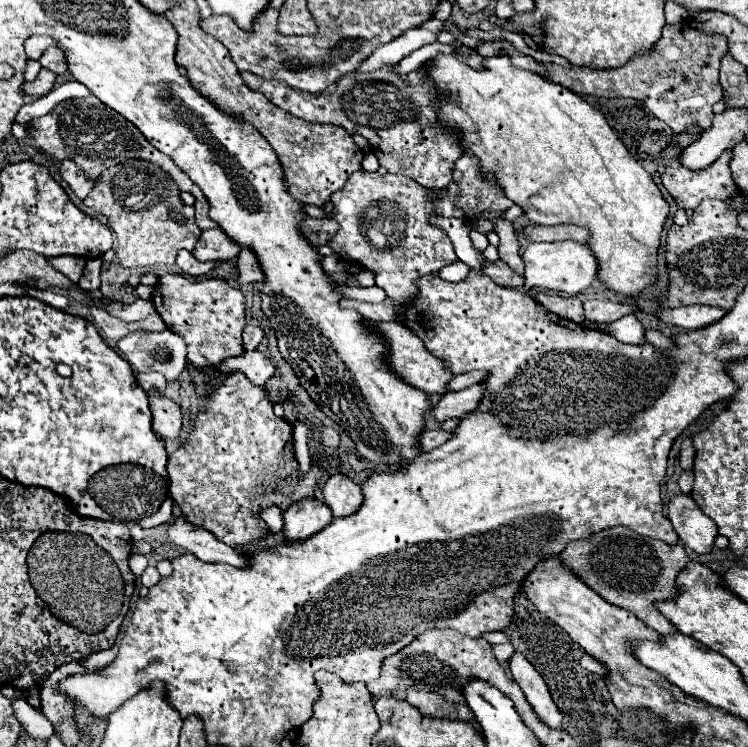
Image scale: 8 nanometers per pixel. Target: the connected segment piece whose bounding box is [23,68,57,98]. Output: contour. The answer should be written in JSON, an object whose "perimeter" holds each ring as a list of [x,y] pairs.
{"perimeter":[[[41,68],[39,76],[33,80],[33,82],[25,82],[25,94],[27,96],[33,96],[33,98],[39,98],[39,96],[45,96],[57,82],[57,74],[53,74],[51,70],[45,70]]]}

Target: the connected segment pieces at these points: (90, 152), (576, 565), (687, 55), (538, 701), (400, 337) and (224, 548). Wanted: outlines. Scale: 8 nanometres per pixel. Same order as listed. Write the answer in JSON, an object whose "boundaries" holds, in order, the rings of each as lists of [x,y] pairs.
{"boundaries":[[[[95,96],[89,98],[87,106],[77,106],[77,110],[69,108],[69,102],[61,102],[59,106],[53,108],[53,112],[31,122],[27,126],[27,130],[39,148],[43,148],[45,152],[49,152],[51,156],[55,156],[59,160],[65,160],[65,158],[75,160],[75,164],[85,168],[85,172],[89,172],[89,176],[93,176],[93,180],[97,180],[97,176],[101,172],[105,172],[105,168],[111,168],[111,166],[121,164],[121,162],[131,160],[131,158],[149,160],[153,164],[165,168],[165,172],[169,172],[169,176],[173,176],[175,184],[181,190],[187,190],[195,196],[195,222],[197,222],[197,226],[201,230],[209,230],[217,226],[207,216],[209,202],[205,200],[203,192],[173,164],[173,160],[169,160],[165,154],[157,152],[157,148],[153,148],[133,124],[129,124],[121,114],[117,114],[111,108],[107,108],[105,104],[101,104],[101,100],[97,100]]],[[[615,526],[593,534],[593,540],[575,540],[559,556],[589,588],[599,592],[607,602],[633,612],[647,626],[655,628],[661,636],[675,634],[677,628],[657,610],[655,602],[671,600],[677,596],[677,574],[689,562],[685,548],[651,540],[625,526]]],[[[681,22],[677,26],[665,26],[661,40],[643,58],[629,60],[625,68],[615,70],[591,70],[591,68],[565,68],[559,64],[543,64],[543,78],[563,84],[575,94],[605,96],[605,98],[637,98],[647,110],[671,126],[675,134],[683,134],[689,126],[701,126],[707,130],[713,120],[713,104],[723,98],[719,86],[719,62],[727,54],[723,36],[701,36],[695,28]]],[[[515,652],[509,658],[509,670],[513,674],[513,682],[517,682],[523,690],[523,694],[527,696],[527,702],[533,706],[535,714],[551,728],[561,728],[561,712],[557,712],[557,706],[553,704],[549,690],[545,686],[545,682],[541,680],[539,672],[531,666],[531,662],[521,656],[519,652]]],[[[375,322],[371,326],[377,328],[387,338],[389,348],[391,348],[389,356],[387,356],[387,362],[393,368],[395,374],[399,374],[407,384],[413,384],[415,388],[421,388],[421,390],[425,390],[429,394],[441,394],[443,396],[443,394],[449,392],[447,384],[453,378],[453,372],[449,372],[447,364],[441,358],[433,356],[425,348],[421,338],[411,328],[407,328],[403,322]]],[[[177,518],[169,526],[167,534],[171,542],[195,554],[203,562],[227,562],[235,568],[249,568],[249,560],[243,554],[217,540],[211,532],[205,532],[205,528],[189,524],[185,518]]]]}

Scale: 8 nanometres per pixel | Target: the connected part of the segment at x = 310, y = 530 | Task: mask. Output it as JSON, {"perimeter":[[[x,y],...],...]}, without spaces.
{"perimeter":[[[303,500],[291,506],[285,514],[285,528],[283,536],[289,542],[301,542],[317,532],[321,532],[327,524],[331,524],[333,514],[329,512],[329,506],[325,506],[321,500]]]}

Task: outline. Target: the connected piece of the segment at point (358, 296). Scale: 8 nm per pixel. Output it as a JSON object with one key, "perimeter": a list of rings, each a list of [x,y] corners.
{"perimeter":[[[341,286],[343,288],[343,292],[345,292],[345,296],[347,298],[353,298],[353,300],[363,300],[363,302],[371,302],[371,304],[375,304],[375,302],[383,302],[387,296],[385,296],[385,292],[381,290],[381,288],[377,288],[377,286],[373,286],[373,288],[353,288],[353,286]]]}

